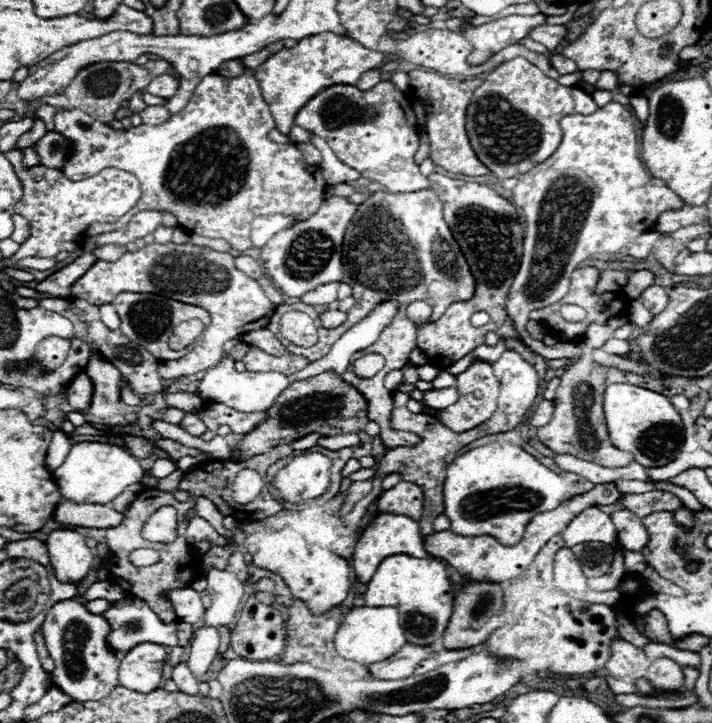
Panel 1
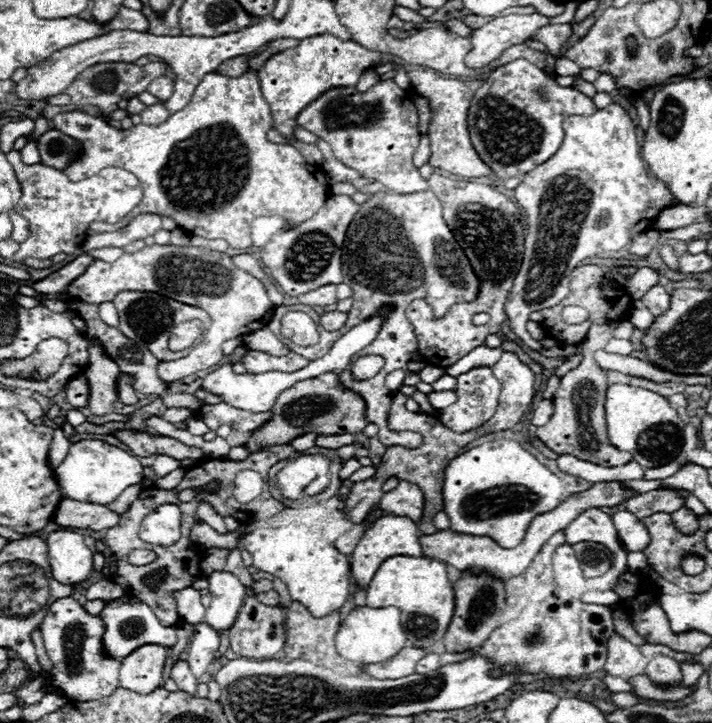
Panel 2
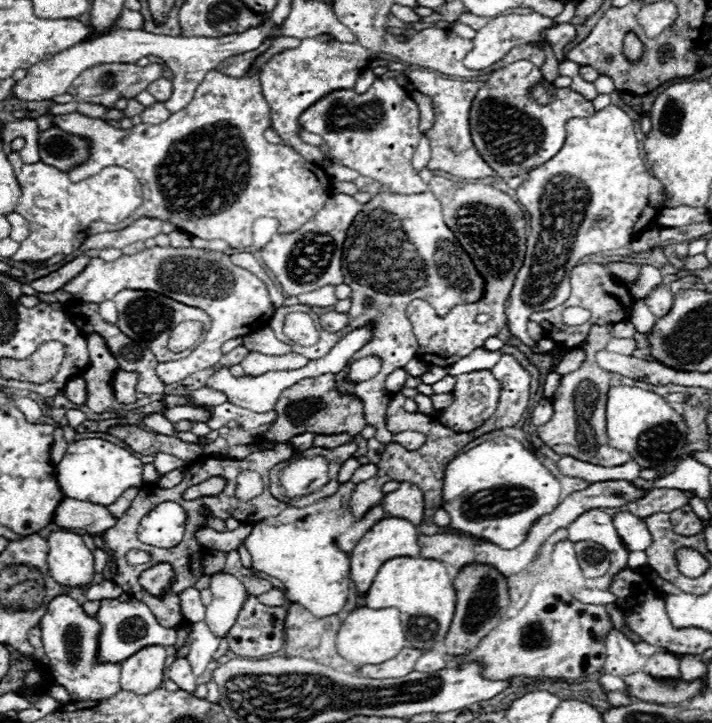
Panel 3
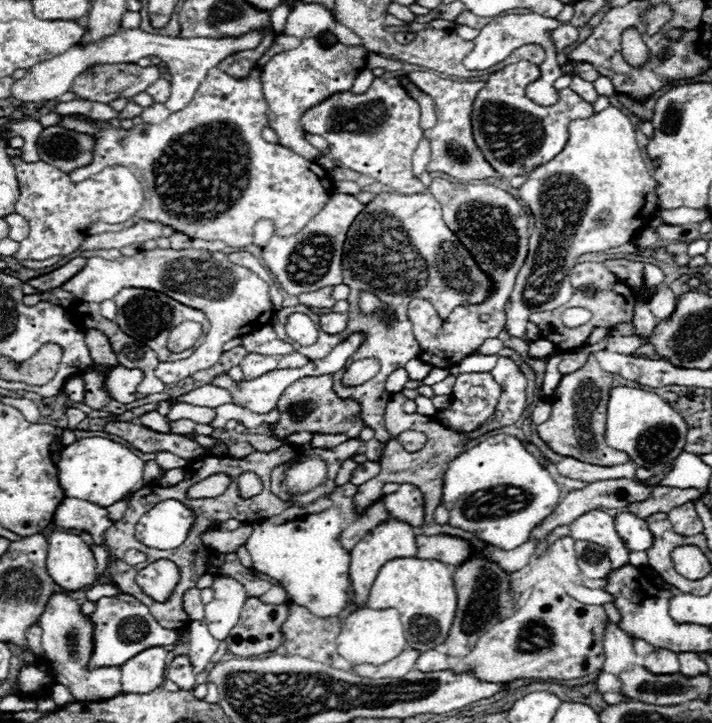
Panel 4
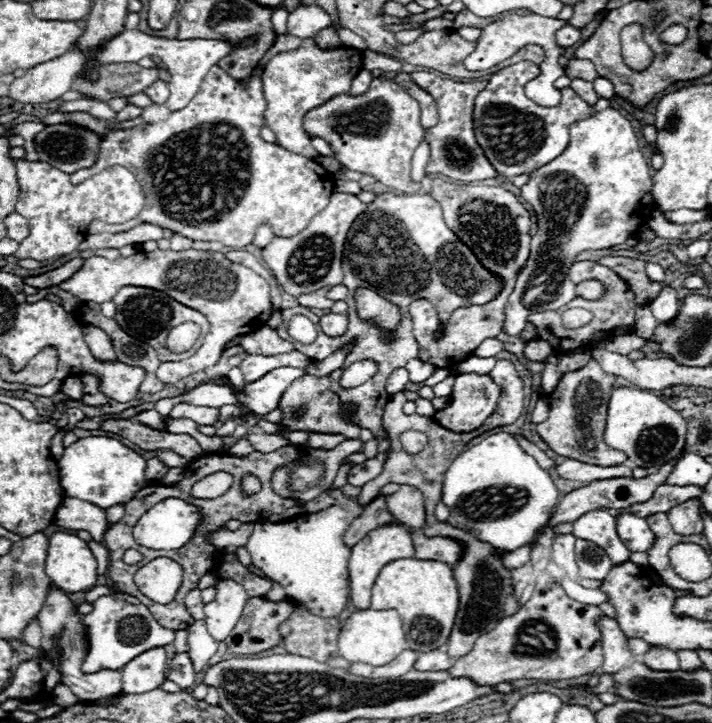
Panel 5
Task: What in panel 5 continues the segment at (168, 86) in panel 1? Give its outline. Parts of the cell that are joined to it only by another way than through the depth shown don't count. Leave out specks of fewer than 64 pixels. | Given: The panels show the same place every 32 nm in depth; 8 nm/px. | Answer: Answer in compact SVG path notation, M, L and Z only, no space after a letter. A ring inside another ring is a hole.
M156 80L152 86L148 86L146 90L144 90L150 98L152 98L152 102L156 102L156 104L164 104L166 100L168 100L168 94L170 94L170 90L168 90L168 82L164 82L164 80Z

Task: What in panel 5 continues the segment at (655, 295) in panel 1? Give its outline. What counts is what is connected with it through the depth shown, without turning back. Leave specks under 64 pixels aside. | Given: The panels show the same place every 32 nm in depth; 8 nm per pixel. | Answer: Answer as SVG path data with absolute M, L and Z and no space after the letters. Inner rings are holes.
M664 286L660 290L660 294L648 304L648 308L652 310L654 318L658 322L672 322L672 318L676 318L676 310L678 310L678 296L676 296L676 290L672 290L670 286Z

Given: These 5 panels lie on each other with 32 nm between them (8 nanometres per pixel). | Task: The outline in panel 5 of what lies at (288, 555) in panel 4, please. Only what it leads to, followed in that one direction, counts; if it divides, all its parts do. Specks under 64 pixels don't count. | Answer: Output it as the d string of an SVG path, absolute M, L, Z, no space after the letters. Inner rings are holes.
M330 506L308 516L306 520L298 518L284 524L272 524L264 520L256 522L246 550L252 556L252 564L268 578L278 582L290 598L304 604L312 614L320 618L332 618L346 608L350 592L350 548L342 544L346 526L346 512L340 506Z

